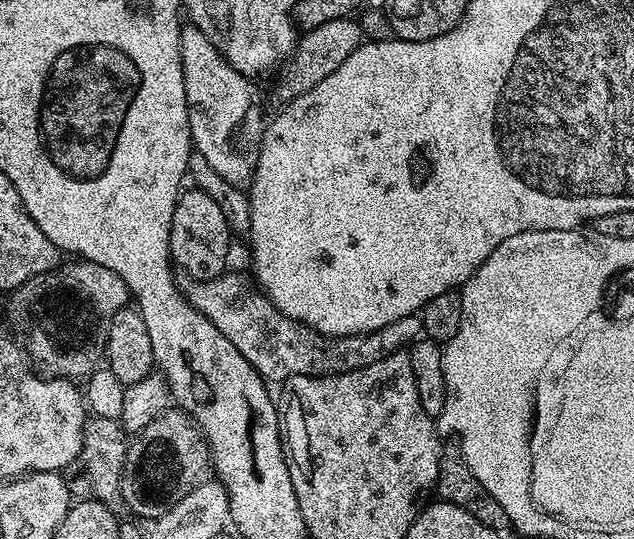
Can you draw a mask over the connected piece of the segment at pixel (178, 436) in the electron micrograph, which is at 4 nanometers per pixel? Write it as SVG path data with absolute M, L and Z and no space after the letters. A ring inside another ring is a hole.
M165 410L150 426L141 428L131 437L124 465L118 473L118 494L129 513L145 516L145 521L151 522L186 498L197 484L205 483L212 471L208 443L194 421L179 410Z

